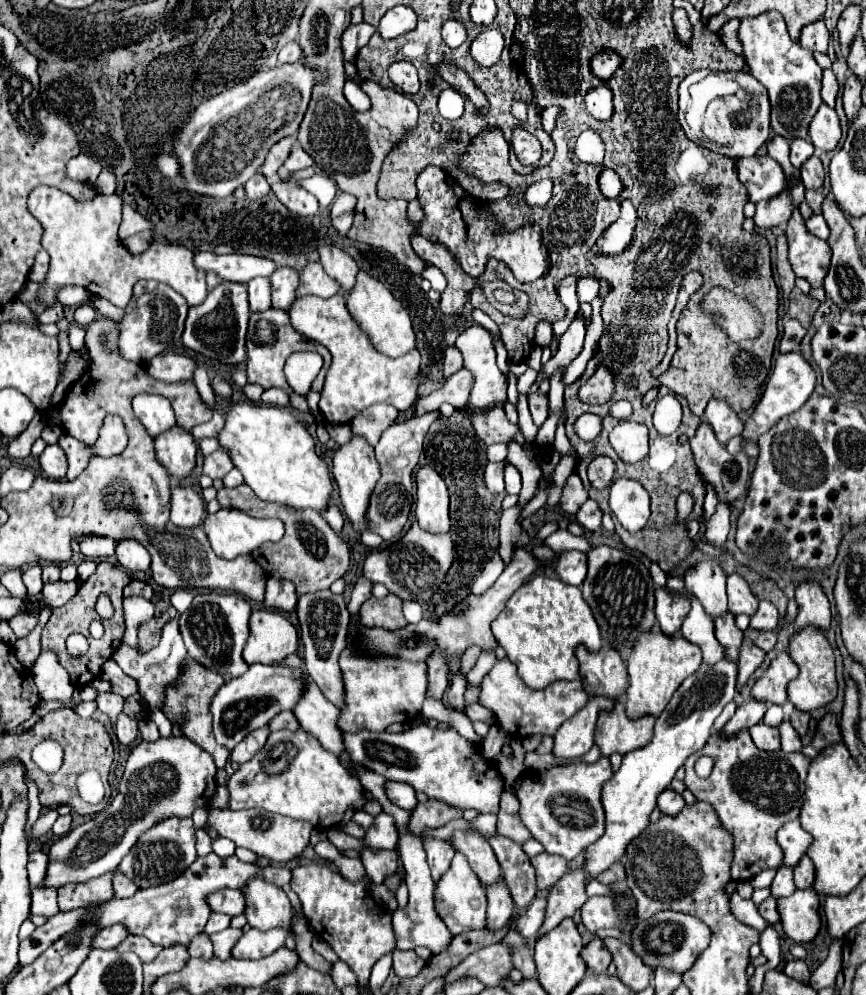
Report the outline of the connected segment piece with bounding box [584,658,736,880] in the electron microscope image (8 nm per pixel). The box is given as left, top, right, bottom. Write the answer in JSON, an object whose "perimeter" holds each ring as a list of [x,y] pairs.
{"perimeter":[[[720,660],[714,666],[702,664],[690,678],[686,678],[680,688],[672,694],[664,712],[656,718],[652,740],[638,750],[624,754],[620,768],[602,786],[602,804],[606,810],[606,832],[600,840],[592,842],[584,850],[584,870],[588,880],[598,878],[600,872],[608,870],[612,864],[620,862],[628,844],[644,832],[648,826],[648,816],[656,808],[656,796],[670,786],[676,770],[686,762],[690,754],[704,748],[710,738],[714,720],[720,716],[722,708],[732,702],[736,692],[736,664]]]}

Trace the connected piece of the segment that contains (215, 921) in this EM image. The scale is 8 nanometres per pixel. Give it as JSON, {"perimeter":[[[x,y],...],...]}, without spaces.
{"perimeter":[[[212,914],[208,924],[206,924],[206,934],[216,934],[224,928],[230,926],[230,916],[224,916],[224,914]]]}

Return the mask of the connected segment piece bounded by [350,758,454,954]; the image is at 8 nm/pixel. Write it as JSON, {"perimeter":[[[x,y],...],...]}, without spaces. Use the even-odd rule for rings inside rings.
{"perimeter":[[[350,758],[350,766],[354,768],[360,784],[372,794],[372,798],[376,802],[380,802],[382,810],[388,812],[390,816],[394,816],[396,820],[396,830],[398,830],[398,852],[400,852],[400,860],[404,864],[404,870],[406,870],[406,886],[408,886],[408,892],[410,892],[410,902],[408,906],[400,912],[400,914],[392,914],[392,924],[394,924],[394,934],[396,934],[396,950],[414,950],[418,946],[426,946],[432,950],[432,954],[440,954],[440,952],[446,952],[452,944],[452,934],[450,930],[446,928],[446,924],[442,922],[442,918],[438,916],[436,912],[436,904],[434,904],[434,892],[436,892],[436,884],[434,880],[430,878],[430,868],[428,868],[428,862],[426,862],[426,852],[424,852],[424,846],[422,846],[422,838],[420,836],[414,836],[408,828],[408,822],[410,822],[410,812],[404,810],[404,808],[398,808],[396,804],[392,804],[386,796],[386,782],[384,776],[376,774],[376,772],[368,772],[368,768],[360,768],[360,764],[356,764],[352,758]]]}

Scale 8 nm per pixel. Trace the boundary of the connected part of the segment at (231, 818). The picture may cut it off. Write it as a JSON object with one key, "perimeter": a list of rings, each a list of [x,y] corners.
{"perimeter":[[[260,808],[252,810],[210,810],[206,830],[214,830],[224,838],[230,838],[236,846],[244,846],[254,850],[262,858],[270,858],[274,862],[290,862],[298,858],[306,846],[310,844],[312,824],[302,820],[292,820],[280,814],[272,814]]]}

